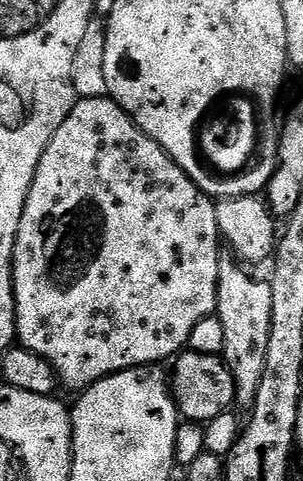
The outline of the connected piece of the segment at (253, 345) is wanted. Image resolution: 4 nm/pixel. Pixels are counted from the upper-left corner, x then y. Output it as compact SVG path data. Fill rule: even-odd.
M237 263L222 264L217 279L217 312L219 323L223 323L223 347L225 348L223 360L225 366L231 371L233 383L237 388L236 404L245 407L252 406L255 395L259 389L259 379L263 377L263 367L267 361L267 339L271 333L271 291L268 284L252 281L244 273L242 266Z

